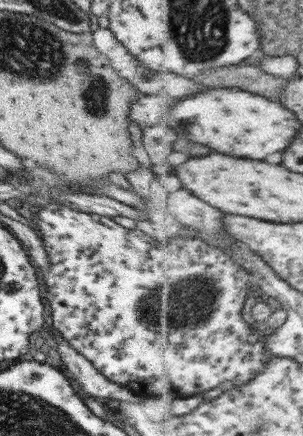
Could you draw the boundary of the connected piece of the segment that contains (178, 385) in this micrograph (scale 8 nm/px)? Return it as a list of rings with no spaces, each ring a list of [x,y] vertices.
[[[55,201],[35,208],[33,225],[51,264],[43,275],[52,326],[108,380],[140,397],[150,398],[154,408],[160,407],[160,400],[144,385],[147,373],[157,379],[159,373],[163,373],[163,379],[169,379],[171,373],[175,393],[170,405],[185,396],[188,406],[194,404],[195,395],[217,387],[229,391],[251,382],[275,358],[265,351],[267,335],[257,335],[241,315],[241,309],[247,305],[245,295],[251,291],[250,271],[227,251],[210,245],[202,237],[188,233],[181,237],[153,238],[141,233],[141,229],[126,229],[111,218],[83,213]]]

